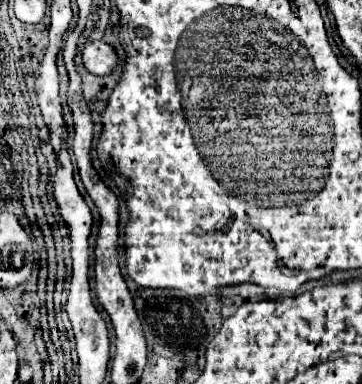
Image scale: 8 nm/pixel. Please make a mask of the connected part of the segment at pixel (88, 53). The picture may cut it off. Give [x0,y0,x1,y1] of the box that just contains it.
[82,41,118,75]

